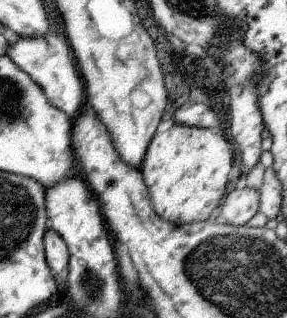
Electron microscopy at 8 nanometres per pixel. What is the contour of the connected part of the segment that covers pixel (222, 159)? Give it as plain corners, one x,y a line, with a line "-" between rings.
173,125
165,133
157,133
151,139
151,145
147,147
147,155
143,159
141,175
149,189
153,211
169,223
191,225
191,223
209,221
215,215
213,209
219,205
219,199
225,195
225,183
231,167
233,167
233,153
231,153
231,145
225,139
215,137
211,129

